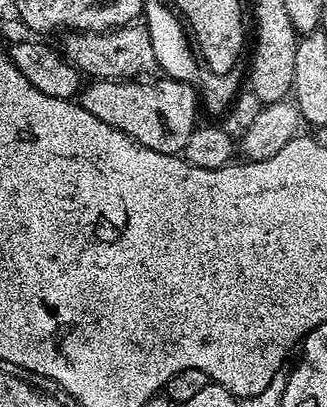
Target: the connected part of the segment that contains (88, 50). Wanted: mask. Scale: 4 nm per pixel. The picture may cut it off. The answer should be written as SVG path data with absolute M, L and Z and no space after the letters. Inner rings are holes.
M144 24L117 26L114 30L68 32L63 38L62 53L66 61L92 80L136 80L157 69L150 34Z

